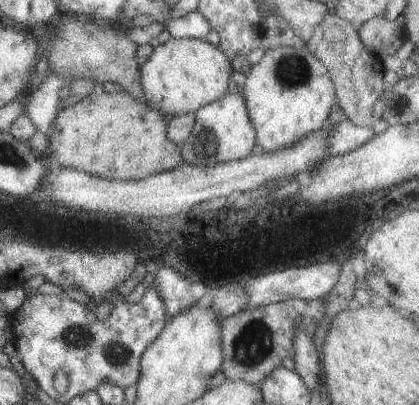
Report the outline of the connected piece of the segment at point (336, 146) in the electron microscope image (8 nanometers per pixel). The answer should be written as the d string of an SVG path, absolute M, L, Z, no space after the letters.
M347 118L333 126L326 140L326 152L331 156L342 155L371 140L373 125L357 126Z

